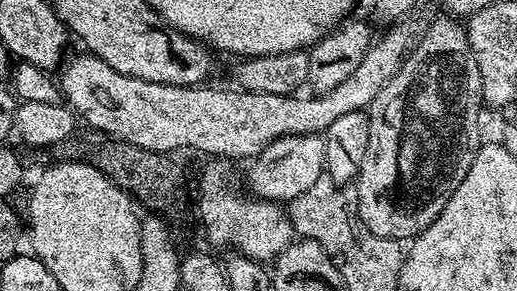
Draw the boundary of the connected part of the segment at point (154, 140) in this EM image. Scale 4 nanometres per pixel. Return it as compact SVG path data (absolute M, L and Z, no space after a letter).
M405 25L390 26L393 28L374 42L351 77L335 85L335 89L313 97L317 99L240 89L220 91L210 85L176 87L152 83L119 73L107 61L88 53L80 53L64 64L59 86L68 106L80 118L82 115L92 130L139 145L139 149L177 153L180 147L190 147L205 155L218 155L221 161L252 160L262 154L264 147L272 148L276 139L288 135L321 135L343 113L365 111L379 97L379 89L395 77L401 62L413 49L415 31L413 35L411 28L401 26Z

